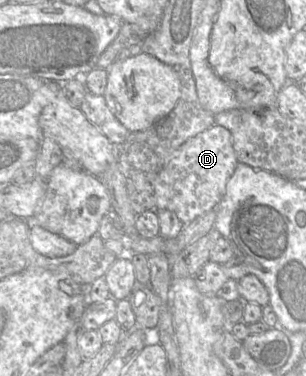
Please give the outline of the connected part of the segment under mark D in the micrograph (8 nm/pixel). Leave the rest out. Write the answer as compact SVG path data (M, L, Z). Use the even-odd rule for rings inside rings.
M214 124L187 140L174 152L166 167L160 171L154 180L155 210L170 210L183 224L190 223L218 205L237 164L231 132Z

